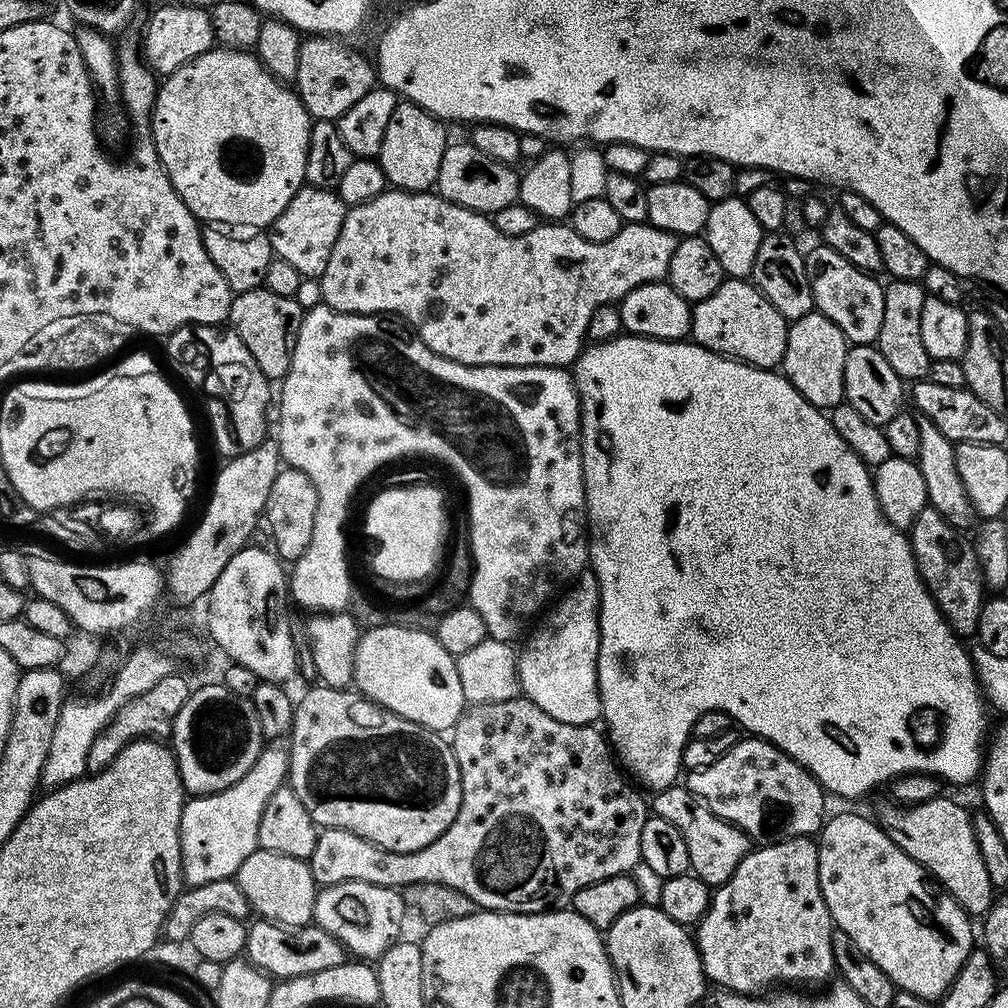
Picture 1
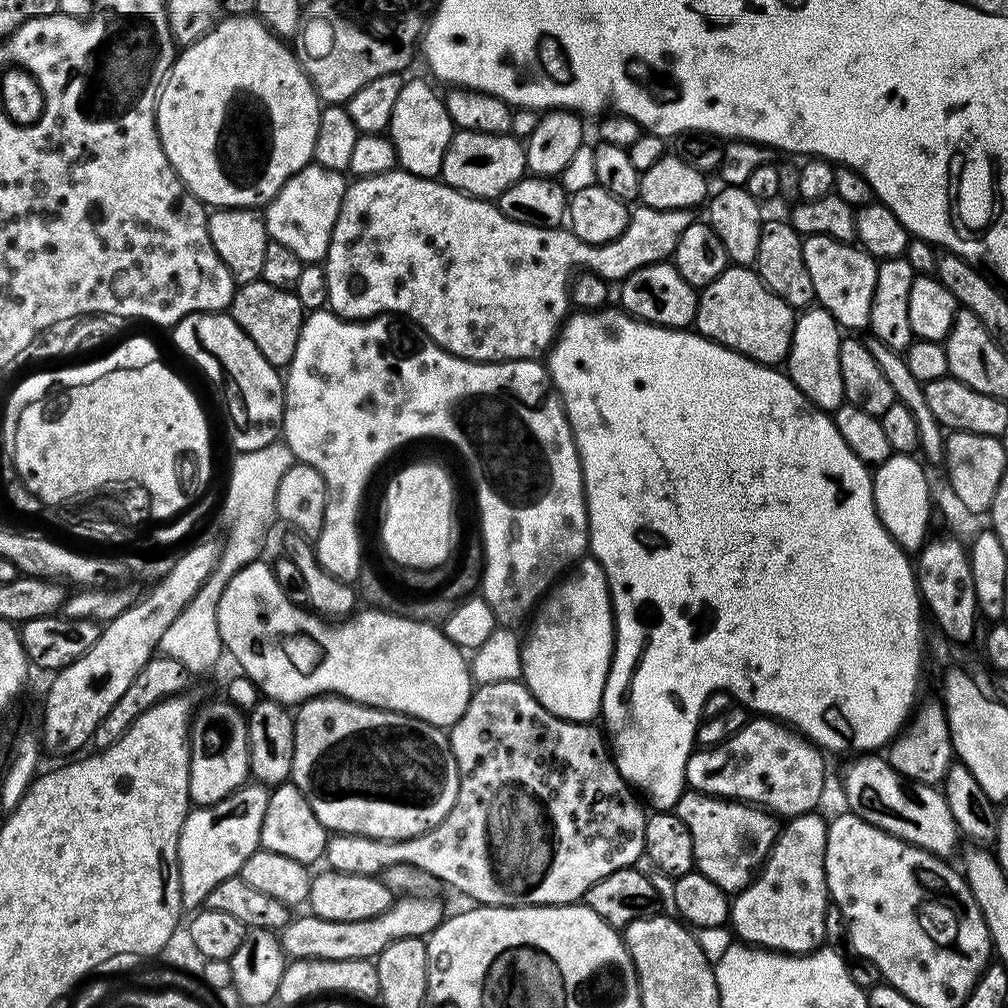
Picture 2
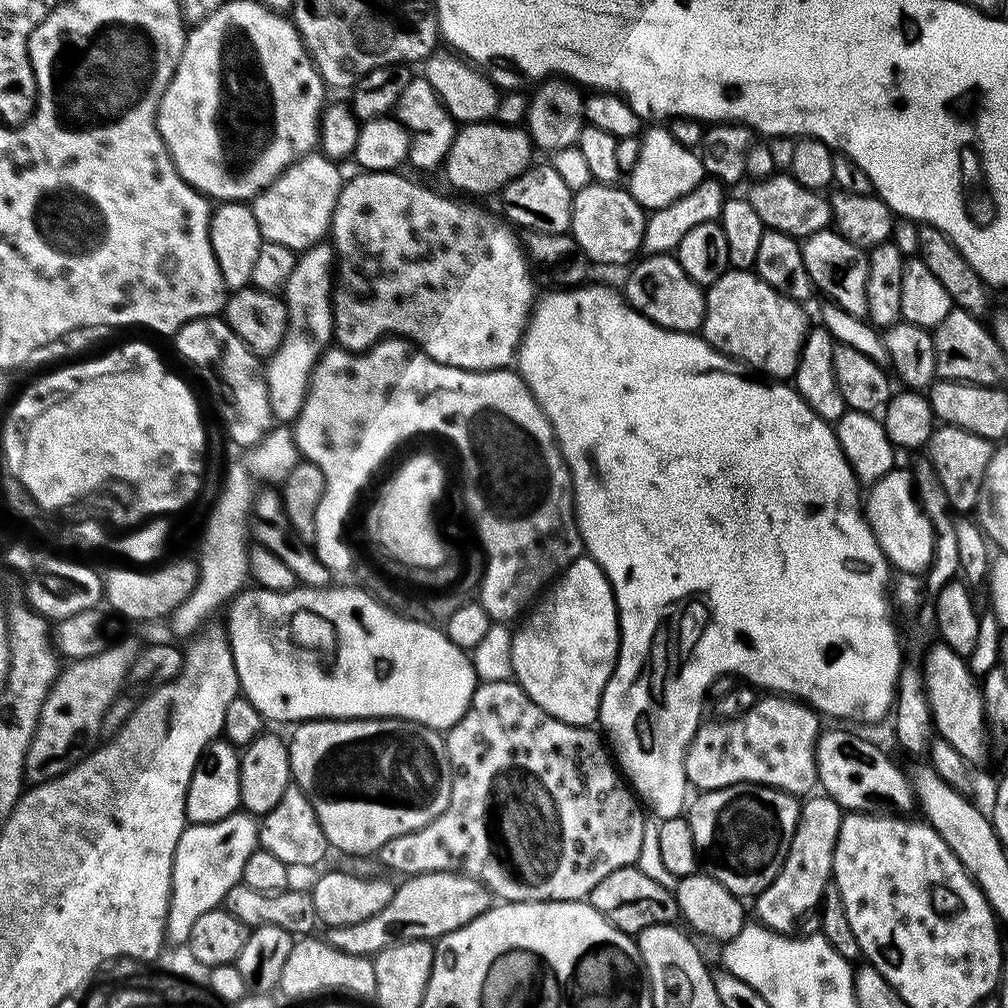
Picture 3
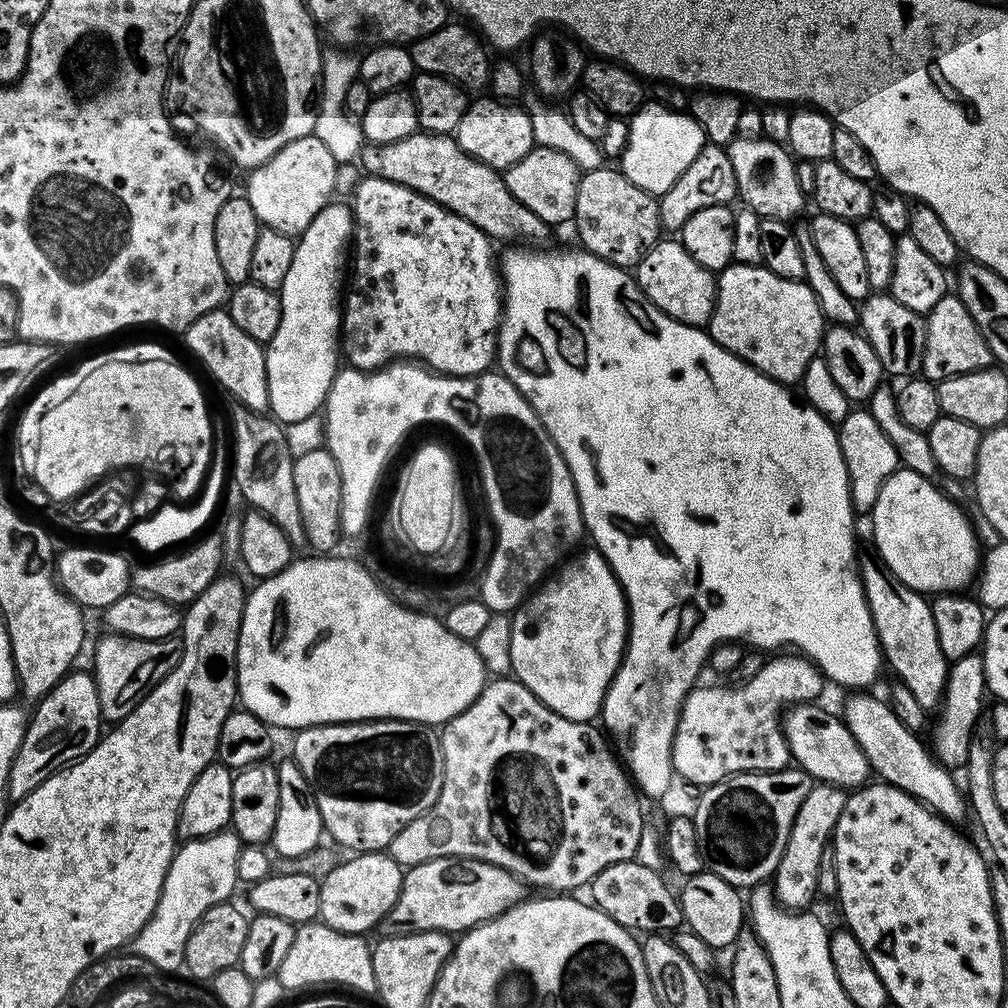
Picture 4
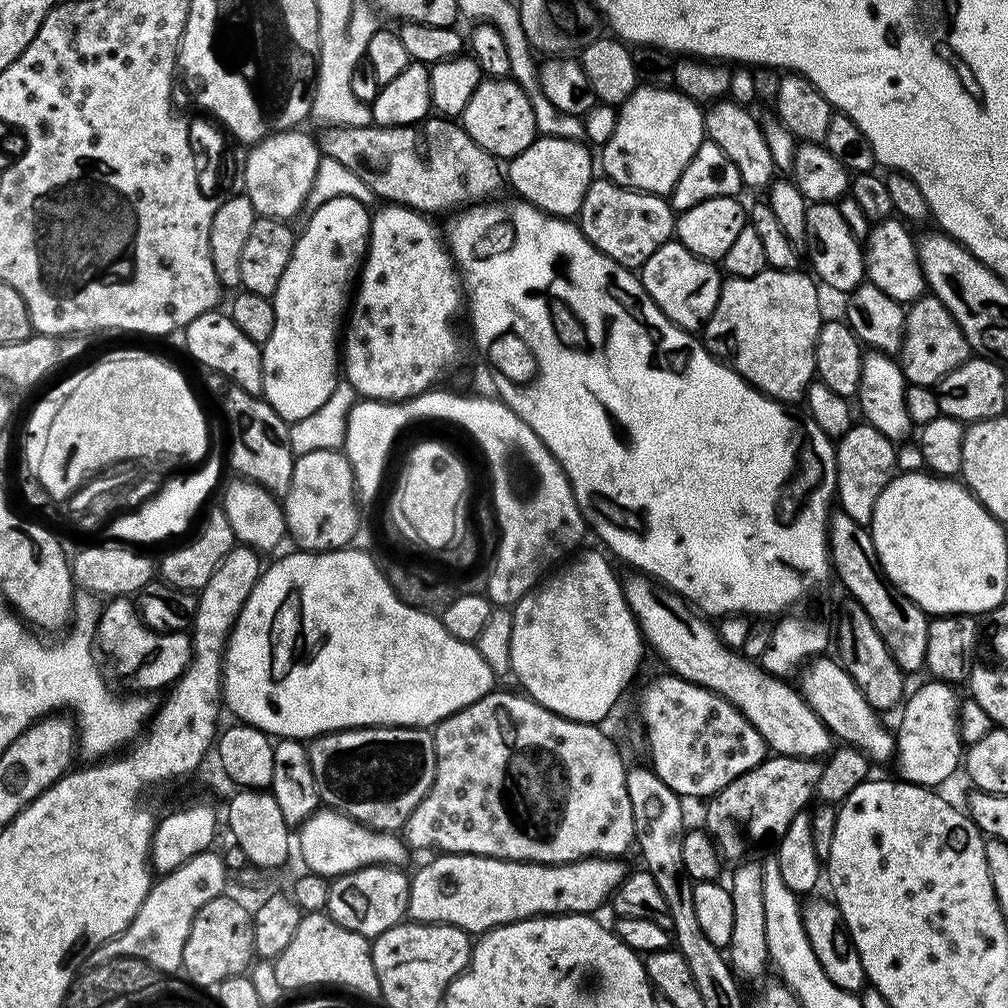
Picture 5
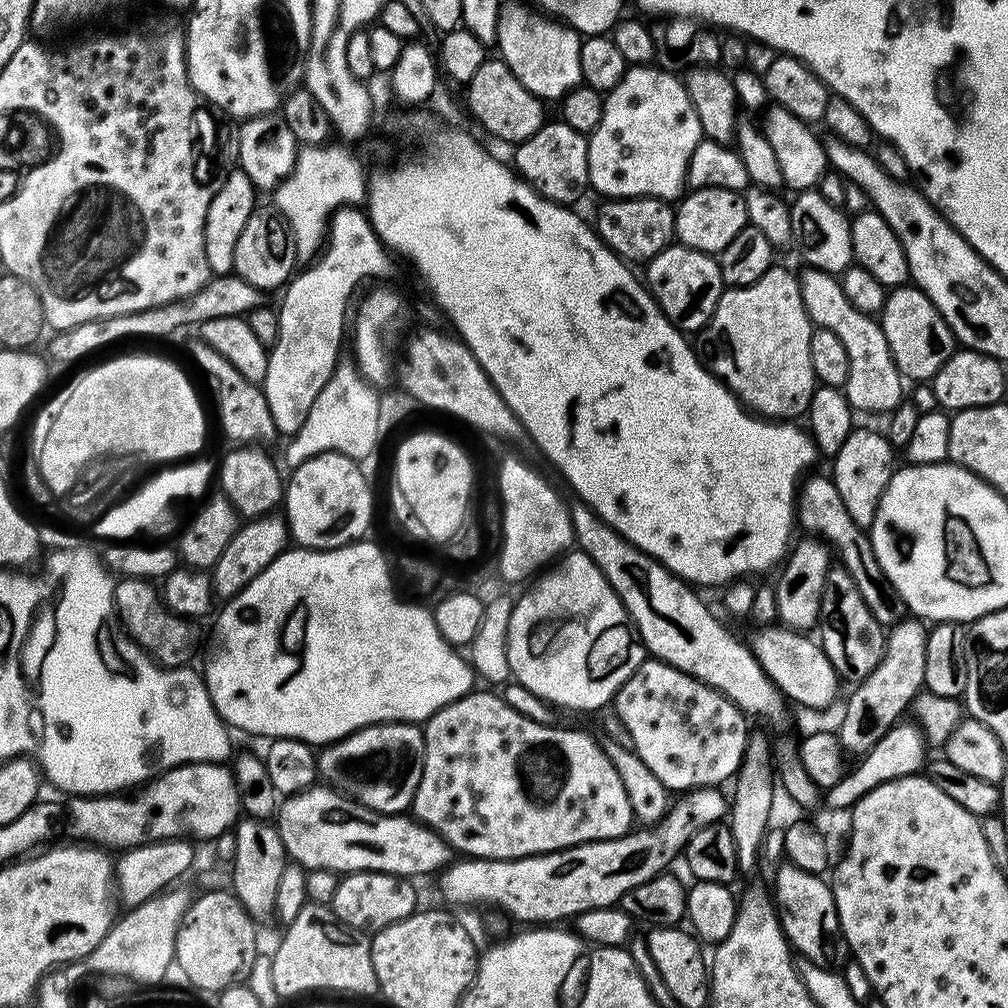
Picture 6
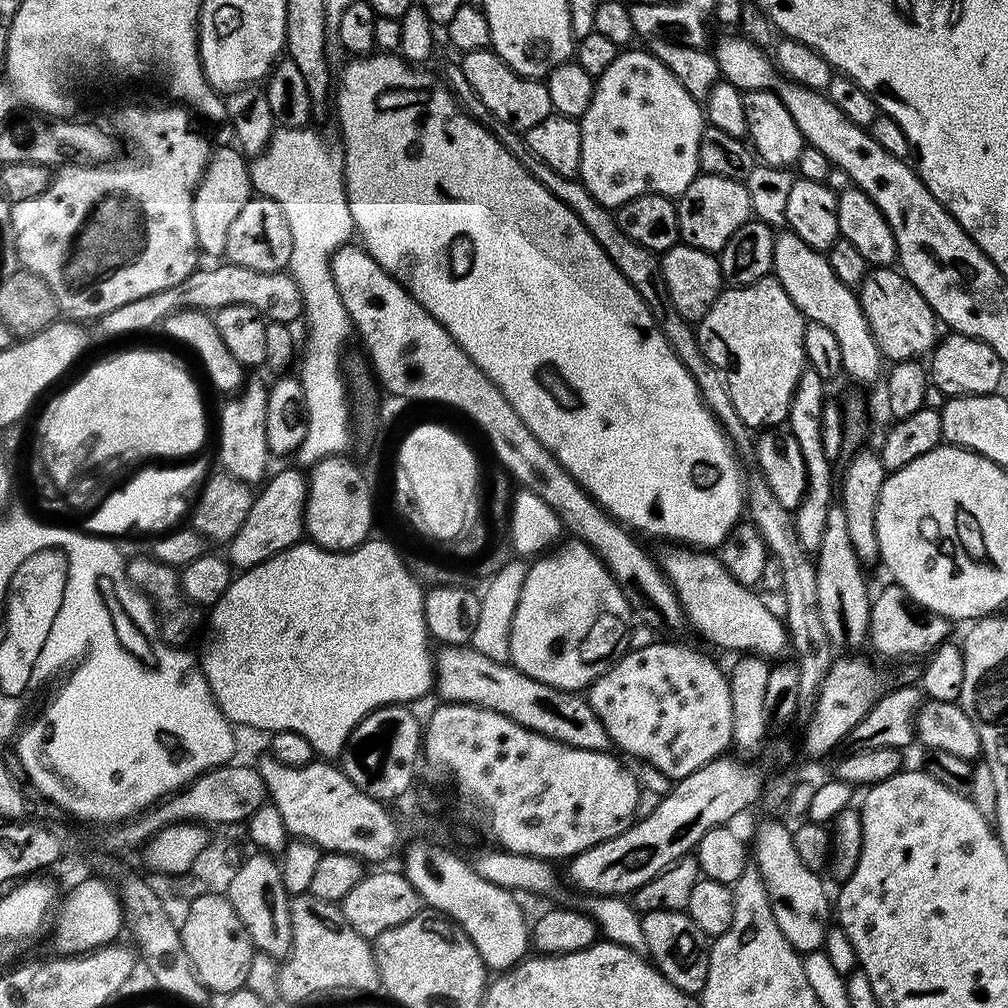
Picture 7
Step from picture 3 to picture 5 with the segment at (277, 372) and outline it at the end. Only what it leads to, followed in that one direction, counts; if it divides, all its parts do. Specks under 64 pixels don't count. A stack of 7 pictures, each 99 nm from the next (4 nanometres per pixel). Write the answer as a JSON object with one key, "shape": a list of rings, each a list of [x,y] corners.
{"shape":[[[330,198],[324,205],[311,209],[310,215],[308,225],[295,237],[286,270],[270,297],[274,306],[274,330],[270,330],[270,338],[262,345],[262,399],[286,422],[314,414],[334,394],[338,383],[338,337],[350,304],[350,285],[368,251],[370,208],[358,198]]]}

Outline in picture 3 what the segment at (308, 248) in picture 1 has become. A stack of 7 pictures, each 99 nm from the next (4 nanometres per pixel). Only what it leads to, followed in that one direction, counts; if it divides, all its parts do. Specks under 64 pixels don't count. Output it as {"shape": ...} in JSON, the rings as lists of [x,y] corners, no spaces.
{"shape":[[[323,154],[314,155],[300,156],[250,204],[261,237],[267,243],[291,248],[297,254],[313,248],[329,235],[342,187],[342,175],[336,169],[339,167]]]}

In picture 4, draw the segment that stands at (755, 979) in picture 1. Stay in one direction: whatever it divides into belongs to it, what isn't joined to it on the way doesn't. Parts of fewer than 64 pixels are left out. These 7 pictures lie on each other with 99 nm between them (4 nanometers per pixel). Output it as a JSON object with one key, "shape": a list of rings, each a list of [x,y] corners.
{"shape":[[[817,783],[810,794],[806,794],[806,802],[802,802],[798,814],[790,821],[790,838],[774,877],[776,899],[783,907],[804,910],[809,907],[808,903],[812,899],[817,899],[819,862],[822,852],[831,841],[845,799],[845,789],[837,788],[835,784]]]}

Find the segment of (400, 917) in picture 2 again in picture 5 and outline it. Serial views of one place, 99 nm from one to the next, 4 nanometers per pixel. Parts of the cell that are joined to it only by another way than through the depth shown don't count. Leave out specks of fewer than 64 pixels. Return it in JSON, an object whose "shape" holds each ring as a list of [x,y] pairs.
{"shape":[[[440,854],[437,860],[424,864],[410,876],[408,886],[408,911],[407,915],[417,924],[453,924],[464,929],[469,934],[483,934],[499,928],[502,924],[514,924],[517,920],[531,920],[541,914],[592,914],[609,903],[613,892],[624,881],[626,869],[620,865],[621,861],[606,856],[588,856],[585,860],[572,860],[569,864],[525,864],[519,860],[497,860],[494,856],[465,856],[463,854]]]}

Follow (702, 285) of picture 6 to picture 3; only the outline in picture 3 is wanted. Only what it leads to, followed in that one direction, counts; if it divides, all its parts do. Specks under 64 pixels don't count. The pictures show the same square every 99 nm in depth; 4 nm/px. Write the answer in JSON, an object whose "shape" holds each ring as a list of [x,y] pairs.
{"shape":[[[648,254],[643,258],[645,260],[641,259],[635,265],[637,268],[629,274],[628,281],[622,287],[628,303],[658,326],[675,332],[695,333],[704,323],[705,289],[689,278],[675,255]]]}

